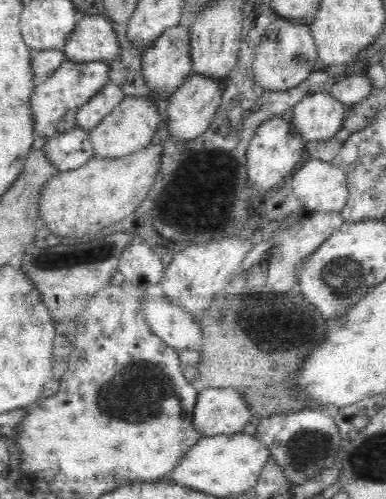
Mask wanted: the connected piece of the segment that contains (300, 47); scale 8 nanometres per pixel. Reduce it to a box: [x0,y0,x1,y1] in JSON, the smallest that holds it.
[252,18,320,91]

